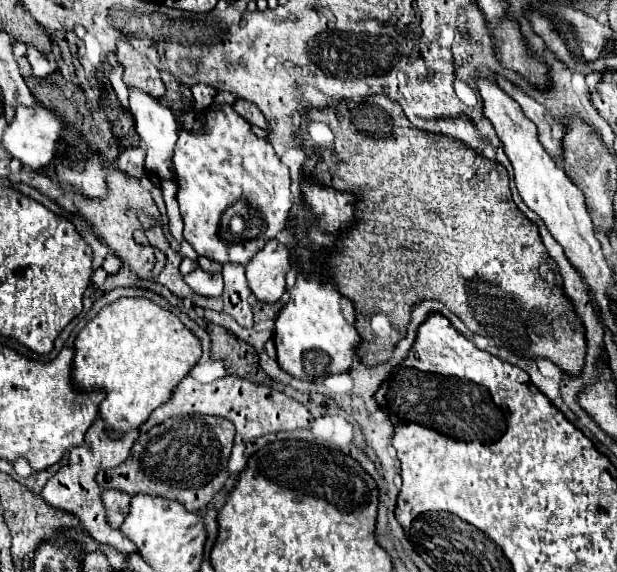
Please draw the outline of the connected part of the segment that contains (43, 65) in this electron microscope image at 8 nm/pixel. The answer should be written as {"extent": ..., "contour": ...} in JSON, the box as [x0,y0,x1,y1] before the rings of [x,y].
{"extent":[26,46,60,78],"contour":[[[30,46],[28,52],[26,52],[26,58],[28,58],[30,66],[32,66],[32,72],[34,72],[38,78],[44,78],[44,76],[48,76],[48,74],[60,70],[58,58],[56,58],[52,52],[44,54],[44,52],[40,52],[38,48]]]}

